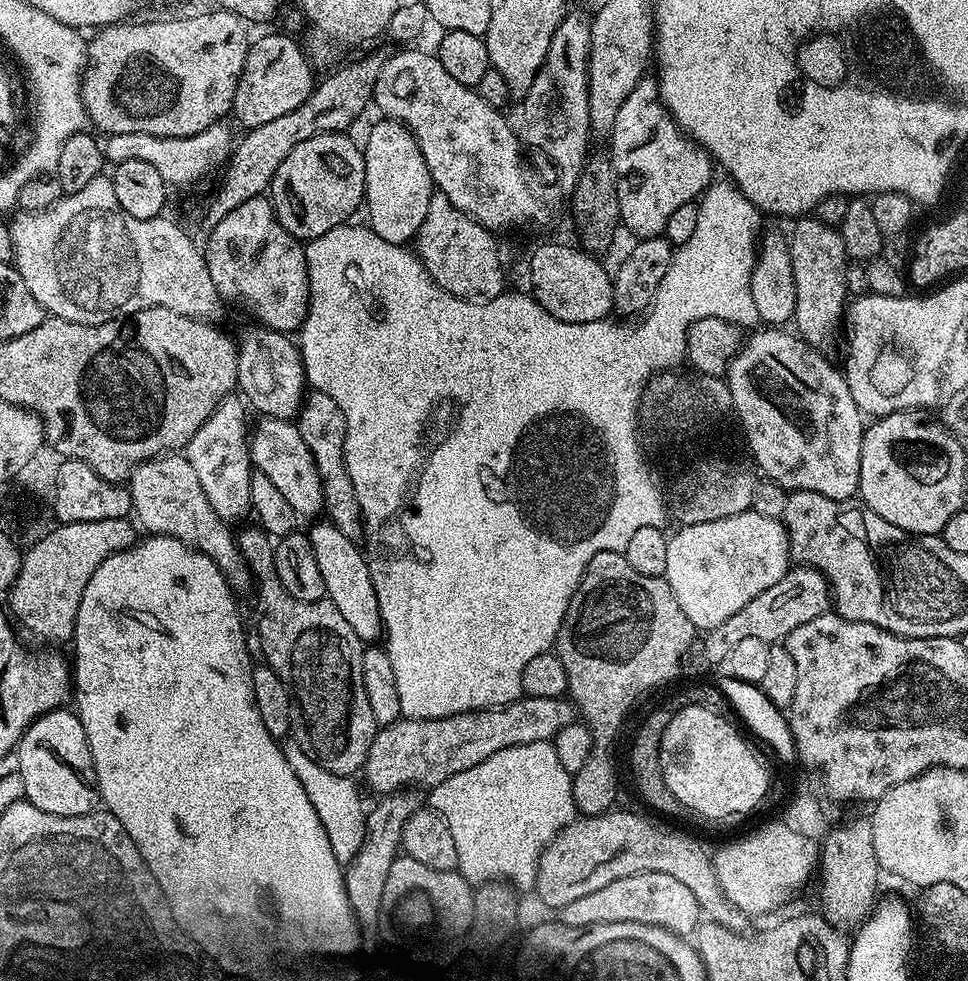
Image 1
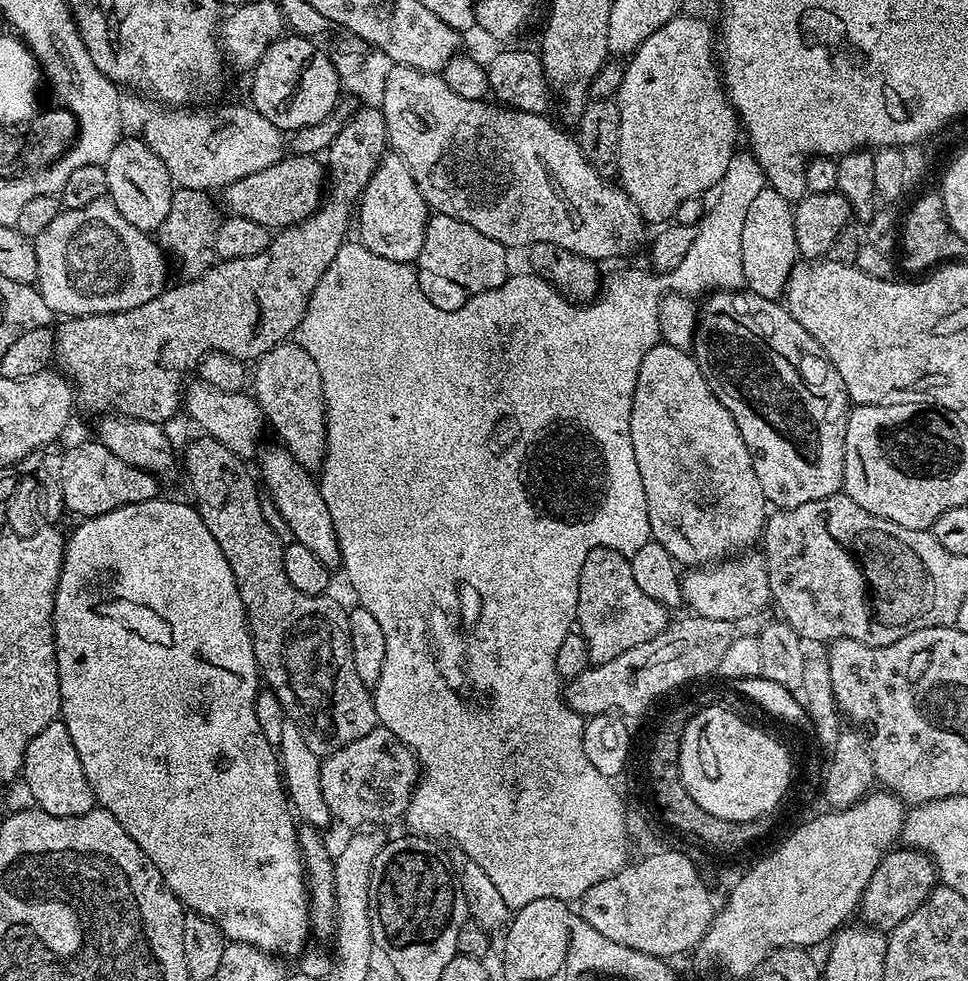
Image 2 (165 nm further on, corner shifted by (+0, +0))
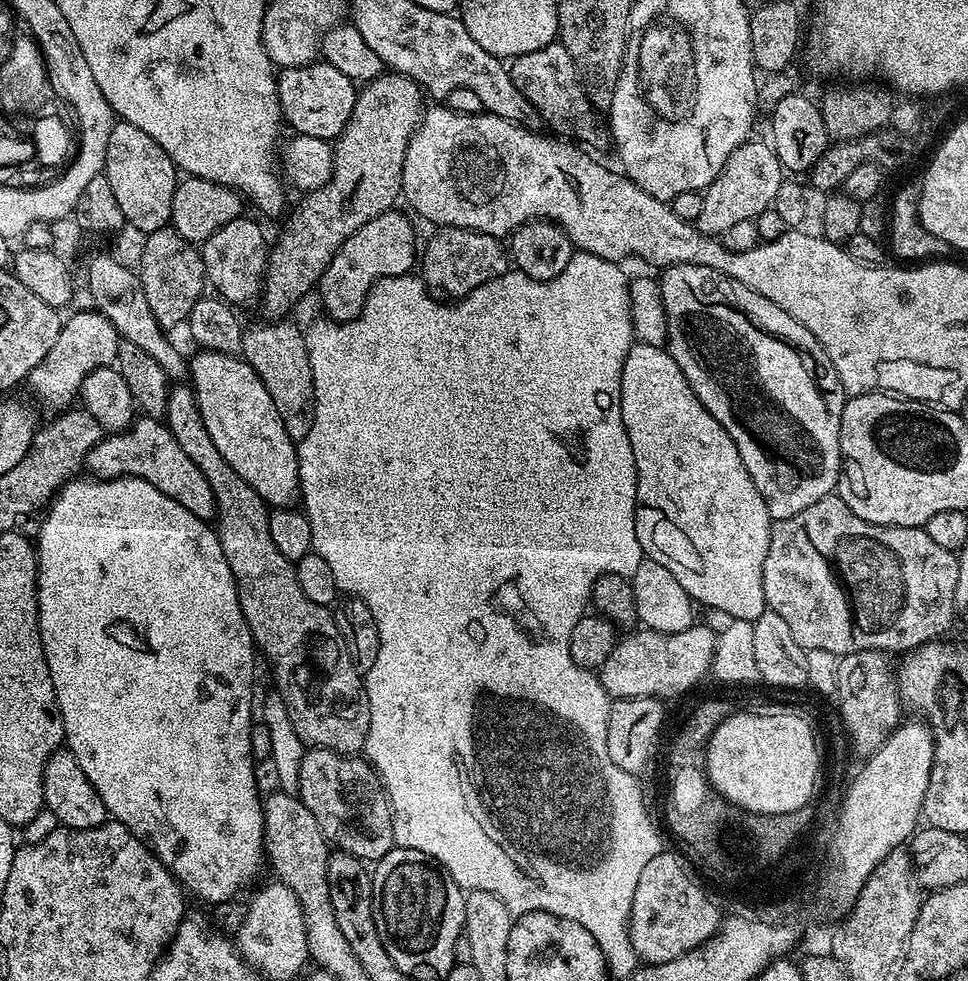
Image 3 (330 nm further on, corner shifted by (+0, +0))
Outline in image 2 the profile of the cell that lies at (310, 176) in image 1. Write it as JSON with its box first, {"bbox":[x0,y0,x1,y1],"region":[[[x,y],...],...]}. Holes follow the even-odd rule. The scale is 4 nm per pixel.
{"bbox":[222,154,326,230],"region":[[[288,154],[283,160],[274,162],[274,166],[258,170],[258,174],[246,174],[246,178],[235,180],[222,192],[227,211],[234,216],[250,218],[250,222],[258,222],[269,230],[300,224],[320,207],[326,192],[326,168],[318,161],[316,156]]]}

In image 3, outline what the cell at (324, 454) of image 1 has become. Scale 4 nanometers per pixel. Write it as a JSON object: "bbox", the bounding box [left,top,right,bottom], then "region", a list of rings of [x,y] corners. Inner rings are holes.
{"bbox":[240,322,314,442],"region":[[[268,322],[272,324],[256,324],[245,327],[240,352],[242,359],[262,378],[266,390],[270,390],[270,398],[274,398],[274,406],[278,406],[278,414],[282,414],[282,426],[286,426],[286,434],[290,434],[293,442],[299,442],[310,434],[310,426],[314,422],[314,378],[310,370],[310,358],[306,350],[304,332],[296,329],[288,322]]]}

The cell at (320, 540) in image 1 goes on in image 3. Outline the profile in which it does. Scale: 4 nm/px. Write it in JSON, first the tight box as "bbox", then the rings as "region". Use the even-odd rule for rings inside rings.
{"bbox":[190,350,300,510],"region":[[[207,350],[197,353],[190,360],[190,387],[196,394],[198,410],[202,410],[202,422],[206,422],[206,430],[210,433],[214,446],[218,446],[222,458],[226,458],[226,462],[234,466],[238,478],[246,478],[246,482],[254,486],[265,505],[276,510],[288,507],[291,509],[291,504],[300,500],[297,445],[290,438],[290,434],[286,434],[286,426],[282,426],[282,414],[278,414],[278,406],[274,406],[270,390],[266,390],[262,378],[258,378],[258,374],[239,355],[231,356]]]}

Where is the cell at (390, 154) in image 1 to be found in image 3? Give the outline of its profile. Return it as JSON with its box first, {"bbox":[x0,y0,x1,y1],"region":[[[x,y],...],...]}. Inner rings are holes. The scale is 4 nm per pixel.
{"bbox":[318,210,418,321],"region":[[[389,210],[378,218],[366,222],[334,254],[330,266],[322,274],[318,285],[320,300],[324,303],[327,319],[346,321],[359,316],[370,290],[382,278],[403,276],[413,271],[412,263],[418,260],[416,232],[412,224],[397,210]]]}

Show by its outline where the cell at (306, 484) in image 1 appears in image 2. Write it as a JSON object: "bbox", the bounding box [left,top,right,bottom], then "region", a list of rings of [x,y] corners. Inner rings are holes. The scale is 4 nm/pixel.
{"bbox":[182,379,266,457],"region":[[[192,379],[187,381],[182,393],[182,408],[185,413],[188,411],[189,418],[200,427],[199,431],[222,442],[222,446],[226,446],[226,450],[230,450],[235,456],[255,457],[258,452],[256,436],[266,432],[264,411],[258,406],[255,395],[247,391],[244,393],[215,388],[209,380]]]}

